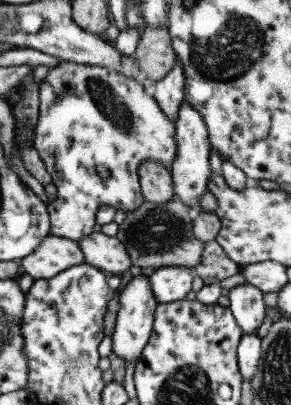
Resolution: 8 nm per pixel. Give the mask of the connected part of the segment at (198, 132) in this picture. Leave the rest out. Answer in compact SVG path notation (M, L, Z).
M186 102L179 105L174 138L177 144L176 155L167 166L171 174L173 195L175 200L180 200L190 210L192 208L191 212L194 213L198 210L198 198L207 192L207 180L211 171L208 163L211 146L207 139L207 128L202 115Z

